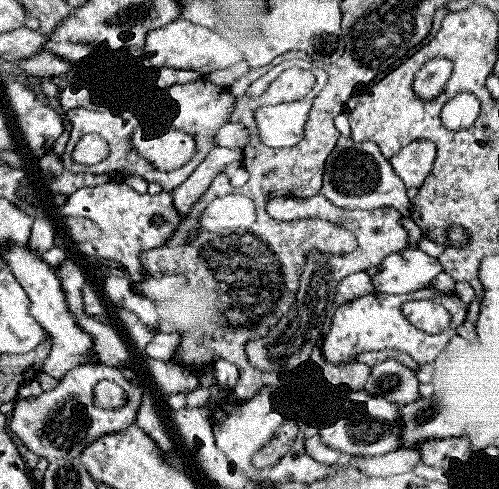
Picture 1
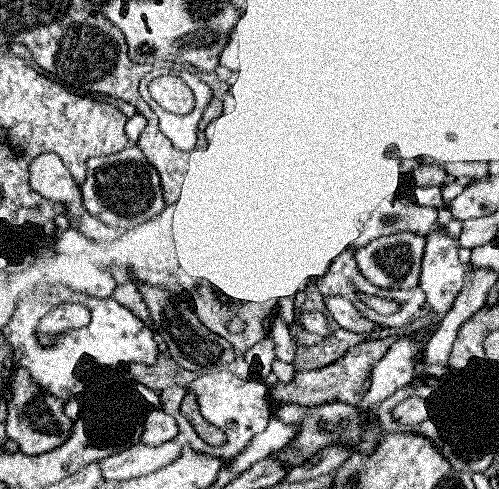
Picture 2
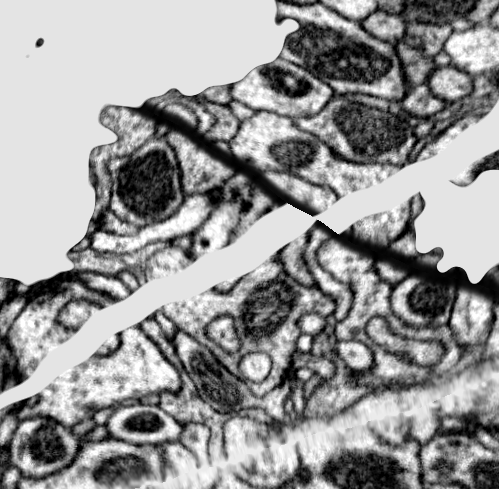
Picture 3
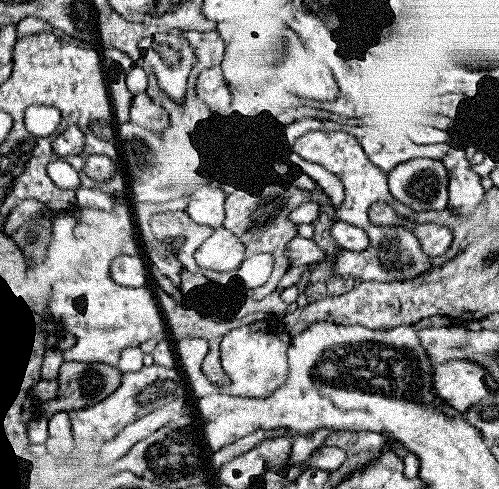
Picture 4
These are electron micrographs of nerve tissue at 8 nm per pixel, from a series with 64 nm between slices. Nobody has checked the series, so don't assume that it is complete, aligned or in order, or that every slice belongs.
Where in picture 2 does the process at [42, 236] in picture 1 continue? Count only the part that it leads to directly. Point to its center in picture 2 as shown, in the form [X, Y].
[479, 231]

